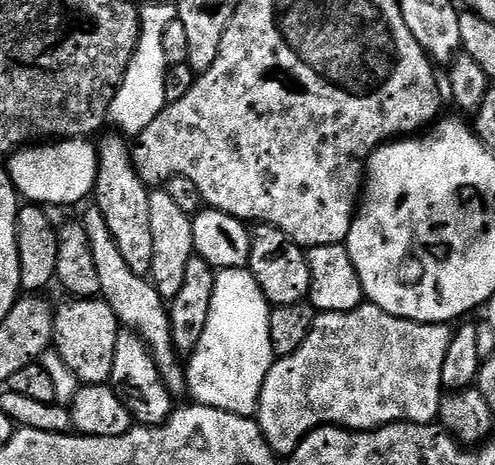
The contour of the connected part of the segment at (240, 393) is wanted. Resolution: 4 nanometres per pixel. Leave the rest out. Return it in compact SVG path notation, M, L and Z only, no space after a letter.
M247 268L217 271L206 331L186 364L187 395L195 403L245 418L257 415L263 383L274 363L269 311L267 298Z

